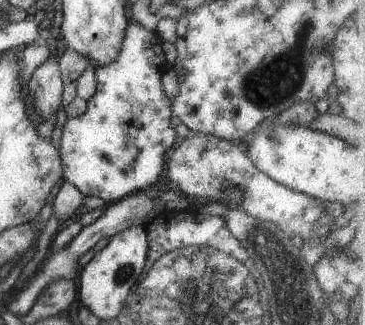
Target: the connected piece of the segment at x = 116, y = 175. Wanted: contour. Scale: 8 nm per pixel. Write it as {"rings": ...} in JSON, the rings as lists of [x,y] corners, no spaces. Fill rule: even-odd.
{"rings":[[[128,20],[117,59],[109,65],[93,67],[94,93],[86,100],[85,112],[78,117],[67,118],[61,129],[58,151],[63,165],[62,180],[75,186],[82,197],[94,196],[109,205],[162,180],[163,157],[171,150],[176,136],[169,125],[171,103],[161,89],[164,56],[159,43],[163,39],[157,36],[140,23]]]}

